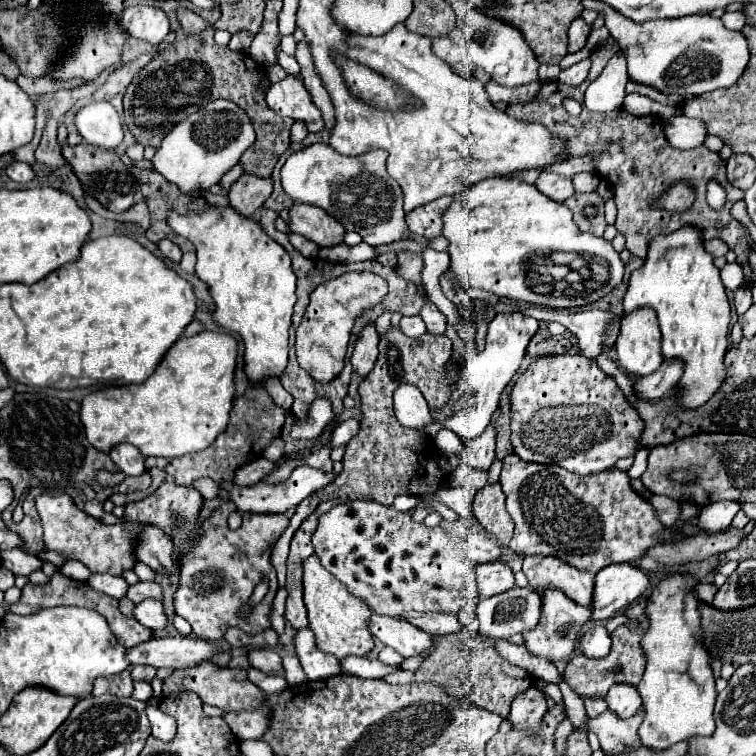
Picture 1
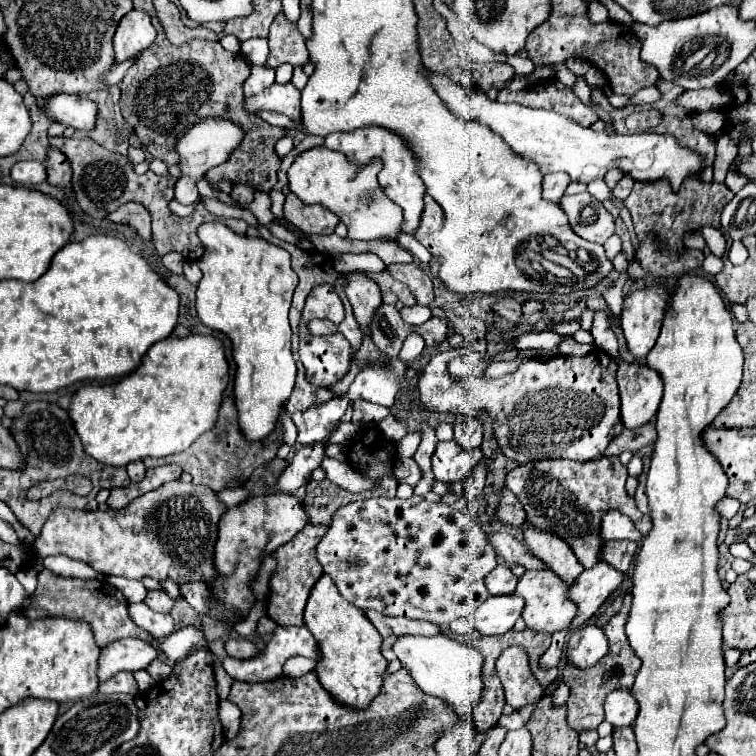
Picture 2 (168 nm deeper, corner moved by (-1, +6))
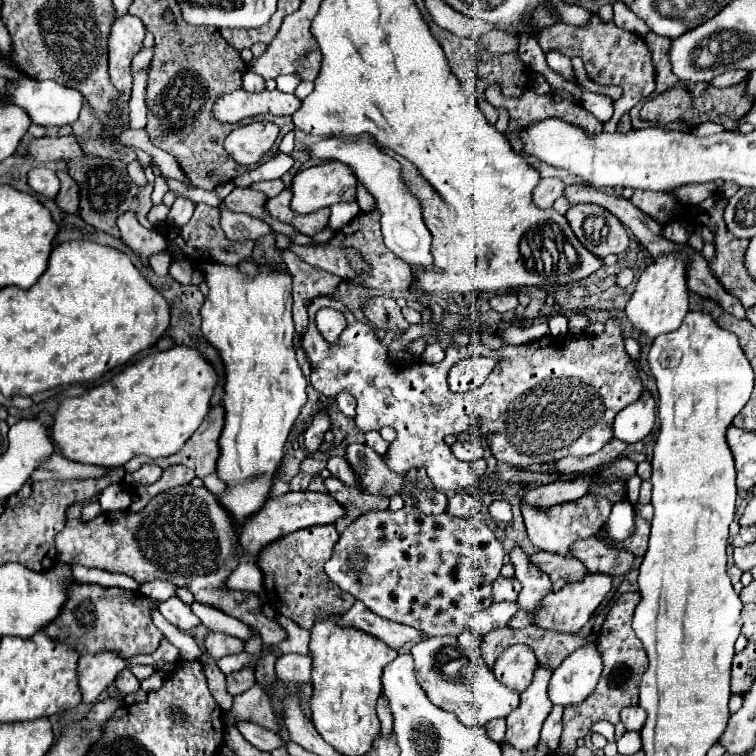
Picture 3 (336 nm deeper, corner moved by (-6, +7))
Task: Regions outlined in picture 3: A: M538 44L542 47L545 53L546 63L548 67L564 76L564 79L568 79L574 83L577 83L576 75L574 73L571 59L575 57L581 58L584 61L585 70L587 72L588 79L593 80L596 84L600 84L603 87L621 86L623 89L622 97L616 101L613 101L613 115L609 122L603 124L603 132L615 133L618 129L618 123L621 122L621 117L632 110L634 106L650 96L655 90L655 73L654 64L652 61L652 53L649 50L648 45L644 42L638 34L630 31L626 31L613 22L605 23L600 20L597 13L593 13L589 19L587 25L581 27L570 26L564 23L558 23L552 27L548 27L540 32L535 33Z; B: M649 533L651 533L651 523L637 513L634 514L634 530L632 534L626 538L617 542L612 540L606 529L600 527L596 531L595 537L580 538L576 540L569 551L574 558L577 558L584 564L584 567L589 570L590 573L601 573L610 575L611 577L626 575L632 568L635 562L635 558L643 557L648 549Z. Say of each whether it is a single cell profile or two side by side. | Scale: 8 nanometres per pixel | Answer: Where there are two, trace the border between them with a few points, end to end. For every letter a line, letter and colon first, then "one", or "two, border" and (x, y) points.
A: two, border (545, 53), (549, 49), (557, 49), (570, 59)
B: two, border (594, 537), (617, 549), (628, 551), (635, 557)

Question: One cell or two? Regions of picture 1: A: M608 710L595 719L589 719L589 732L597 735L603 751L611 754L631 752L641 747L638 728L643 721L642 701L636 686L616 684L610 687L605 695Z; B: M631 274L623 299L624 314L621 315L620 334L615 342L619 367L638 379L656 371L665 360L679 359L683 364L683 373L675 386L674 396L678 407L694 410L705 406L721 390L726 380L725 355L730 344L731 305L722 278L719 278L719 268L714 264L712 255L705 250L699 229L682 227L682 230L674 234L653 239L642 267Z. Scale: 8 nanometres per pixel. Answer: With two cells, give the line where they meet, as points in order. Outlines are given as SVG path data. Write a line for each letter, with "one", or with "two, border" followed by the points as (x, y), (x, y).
A: two, border (640, 707), (636, 714), (627, 718), (620, 718), (611, 710), (608, 710)
B: two, border (624, 312), (648, 305), (656, 314), (657, 327), (660, 331), (659, 351), (664, 360)

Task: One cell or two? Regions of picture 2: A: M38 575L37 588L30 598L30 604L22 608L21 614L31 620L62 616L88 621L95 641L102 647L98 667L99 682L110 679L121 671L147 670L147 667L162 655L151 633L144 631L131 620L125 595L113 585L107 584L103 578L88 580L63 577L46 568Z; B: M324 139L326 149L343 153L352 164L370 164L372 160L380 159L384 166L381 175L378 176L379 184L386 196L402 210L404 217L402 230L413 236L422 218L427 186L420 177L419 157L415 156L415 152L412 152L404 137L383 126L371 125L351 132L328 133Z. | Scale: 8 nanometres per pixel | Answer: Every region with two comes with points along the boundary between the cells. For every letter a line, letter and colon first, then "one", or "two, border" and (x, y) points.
A: two, border (154, 642), (129, 636), (118, 638), (102, 648)
B: one

